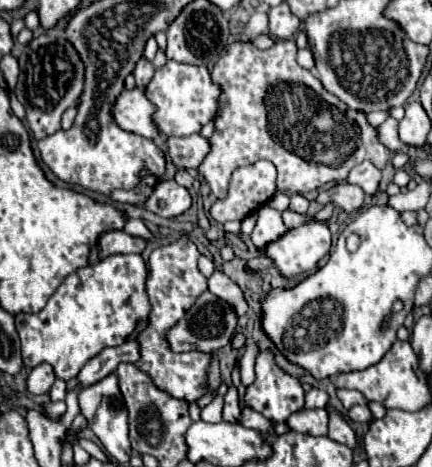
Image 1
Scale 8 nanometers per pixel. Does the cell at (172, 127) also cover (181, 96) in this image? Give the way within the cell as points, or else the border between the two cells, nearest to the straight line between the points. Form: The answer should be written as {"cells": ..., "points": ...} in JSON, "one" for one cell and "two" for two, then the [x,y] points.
{"cells":"one","points":[[186,107]]}

